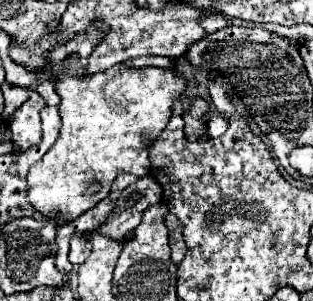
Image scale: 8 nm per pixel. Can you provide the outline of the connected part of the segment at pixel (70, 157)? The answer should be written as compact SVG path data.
M116 64L106 72L90 74L86 78L60 76L56 80L56 92L61 98L58 110L62 116L58 140L44 154L44 158L32 164L28 170L28 200L34 206L34 210L59 224L70 223L108 196L110 182L116 178L118 172L146 176L150 170L150 160L148 160L148 144L144 140L148 136L158 136L166 128L172 116L170 110L172 102L180 98L184 84L186 80L182 76L176 76L172 70L160 70L160 68L136 70L124 64Z

